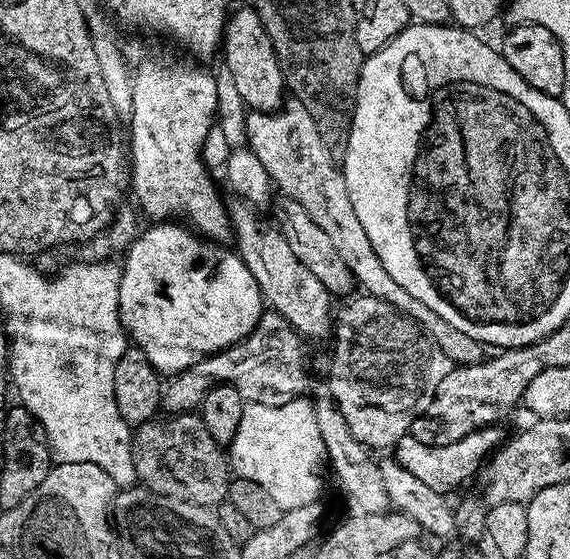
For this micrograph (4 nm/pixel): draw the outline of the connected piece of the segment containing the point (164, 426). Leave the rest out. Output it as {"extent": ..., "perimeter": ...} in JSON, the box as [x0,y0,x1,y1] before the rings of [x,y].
{"extent":[133,412,231,507],"perimeter":[[[196,412],[158,415],[153,420],[136,426],[133,435],[133,458],[137,480],[150,494],[171,501],[186,501],[206,507],[216,507],[229,496],[231,466],[226,450],[211,439],[211,431]]]}

